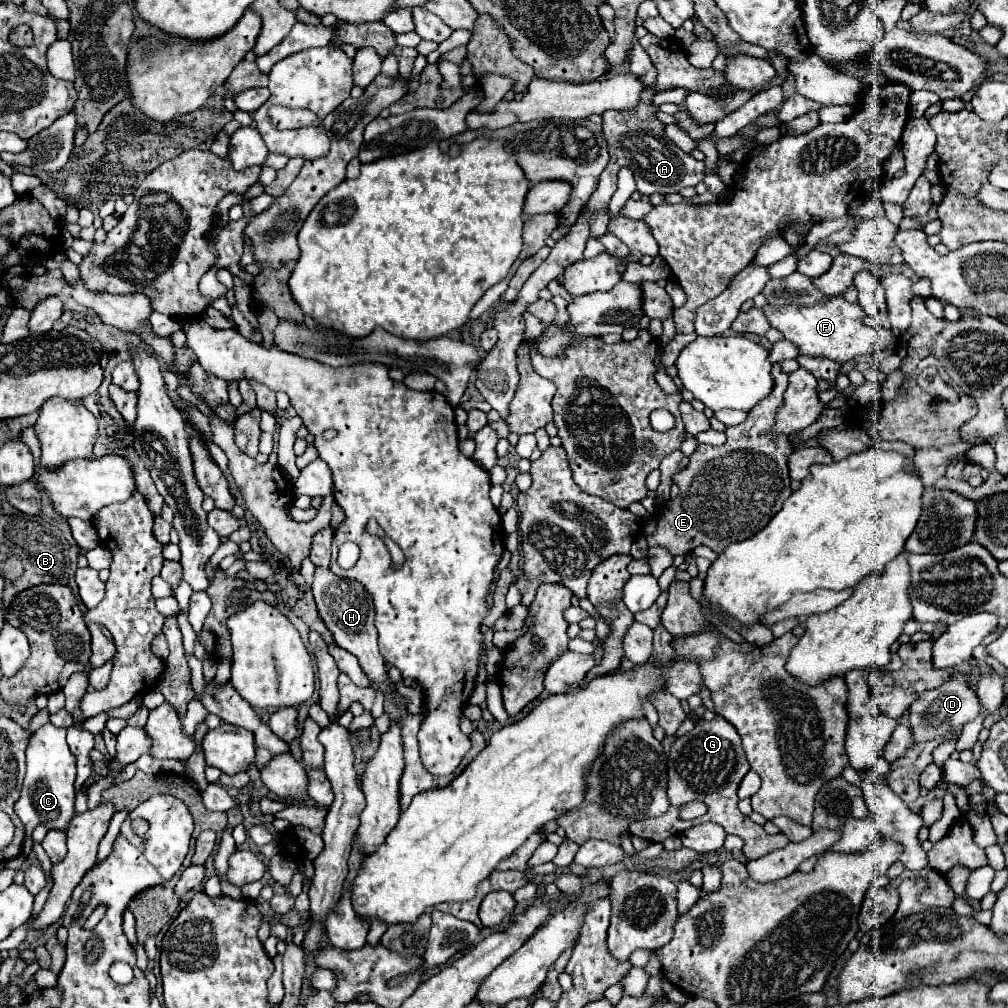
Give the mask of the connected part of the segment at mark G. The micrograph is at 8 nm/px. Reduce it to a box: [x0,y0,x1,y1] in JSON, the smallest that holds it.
[630,715,790,859]

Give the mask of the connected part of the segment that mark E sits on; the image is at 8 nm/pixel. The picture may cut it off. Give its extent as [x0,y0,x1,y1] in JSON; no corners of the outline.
[648,363,794,555]

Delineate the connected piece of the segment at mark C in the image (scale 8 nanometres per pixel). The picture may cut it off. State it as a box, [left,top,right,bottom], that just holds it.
[14,723,76,835]

